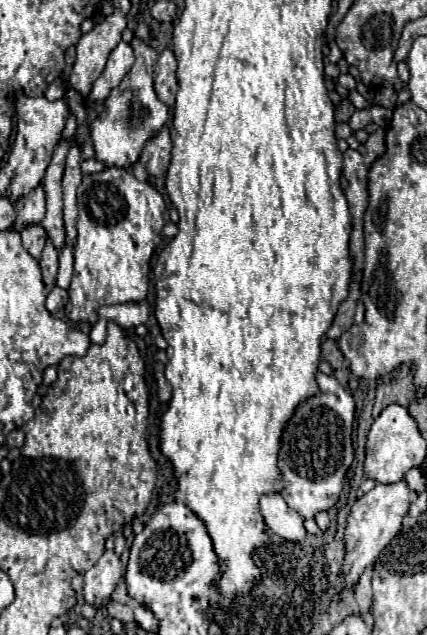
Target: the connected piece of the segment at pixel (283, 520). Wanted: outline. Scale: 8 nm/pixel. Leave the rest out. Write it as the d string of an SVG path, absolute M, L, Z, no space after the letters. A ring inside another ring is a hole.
M280 493L264 495L264 499L260 499L260 511L268 529L280 535L282 539L302 541L306 537L304 519L286 505Z

